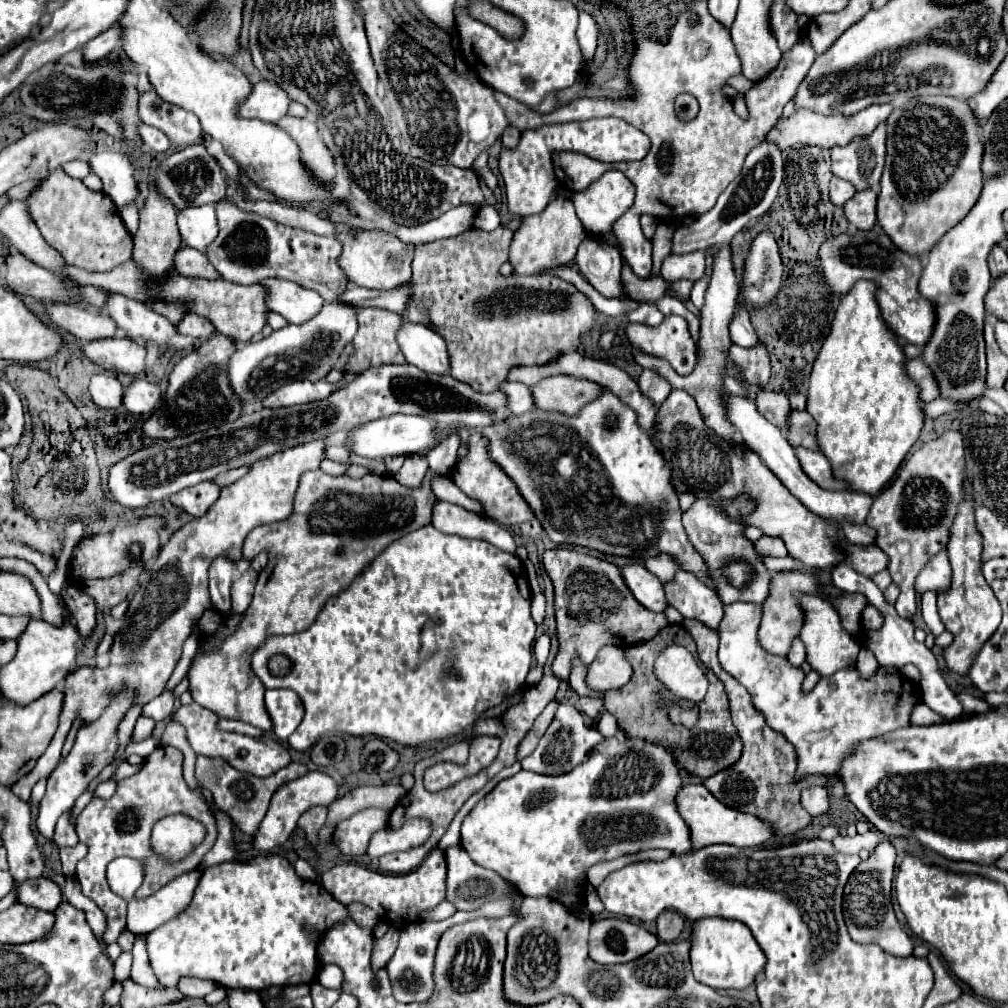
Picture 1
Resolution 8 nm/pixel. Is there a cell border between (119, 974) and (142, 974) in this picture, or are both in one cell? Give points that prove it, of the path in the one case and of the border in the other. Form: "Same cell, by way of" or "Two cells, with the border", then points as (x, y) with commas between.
Two cells, with the border (129, 978), (130, 973), (132, 971), (133, 961), (133, 955), (131, 952)

